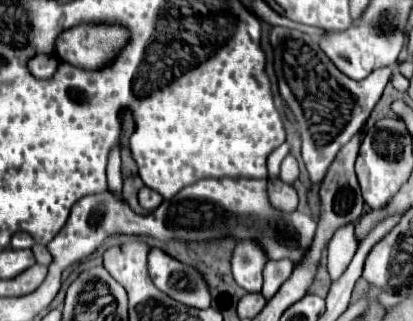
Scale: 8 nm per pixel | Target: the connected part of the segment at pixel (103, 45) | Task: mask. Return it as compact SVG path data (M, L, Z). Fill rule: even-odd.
M82 23L80 27L70 27L68 35L70 37L56 39L58 57L74 67L86 67L90 71L114 63L120 51L130 43L128 29L120 25Z

